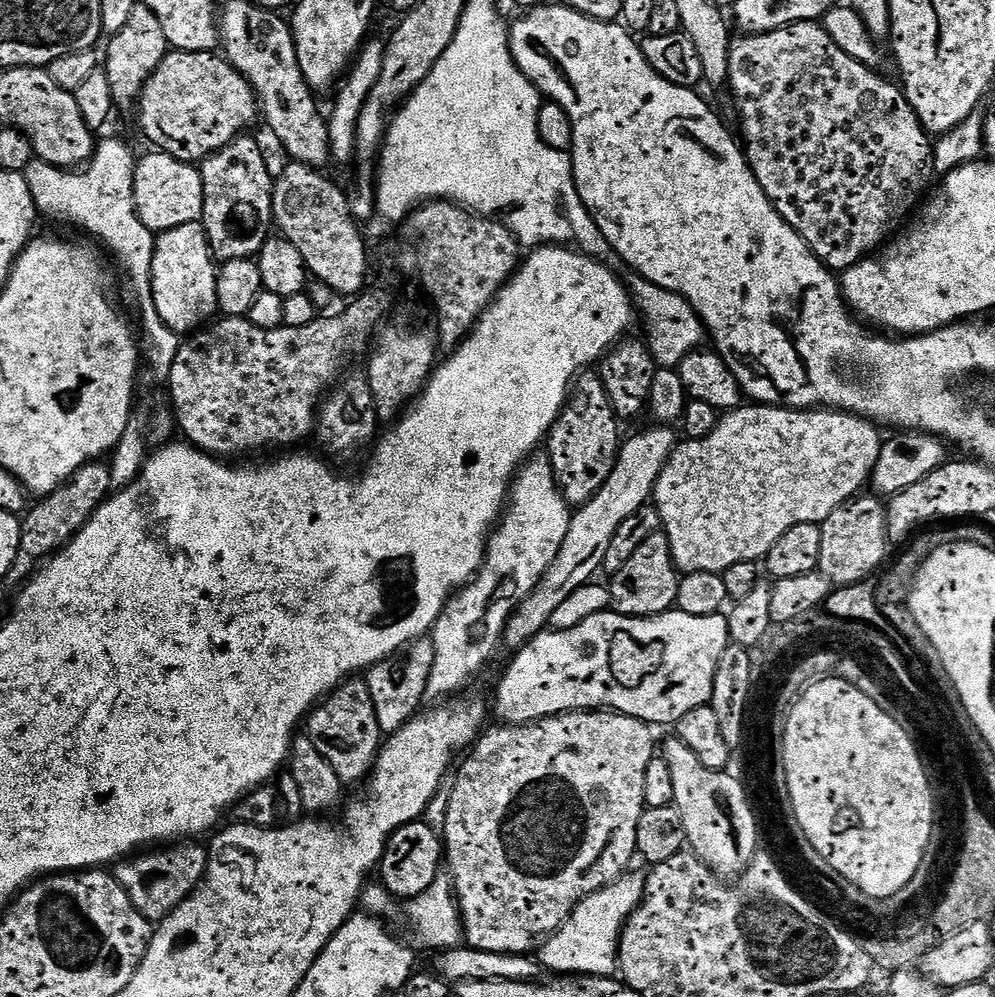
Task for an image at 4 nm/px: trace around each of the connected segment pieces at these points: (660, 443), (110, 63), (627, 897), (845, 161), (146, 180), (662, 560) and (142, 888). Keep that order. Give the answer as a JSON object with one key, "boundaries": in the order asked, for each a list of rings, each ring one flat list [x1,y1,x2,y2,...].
{"boundaries":[[[656,426,648,428,637,436,623,441,616,458,616,465,608,475,608,481,601,486,586,503,579,505,571,513,568,521,568,533,562,542,556,561,549,568,544,579,536,586,535,592,528,594,519,601,518,607,508,620,504,628,503,643,509,644,512,650,527,644,533,636,548,628,550,614,557,609,559,603,564,602,574,590,589,583,592,576,601,567,602,561,612,540,625,527,624,524,644,503,651,501,654,496,656,479,664,469,664,464,672,451,676,449,678,437,671,432,671,427]],[[136,2,133,10,126,15,126,21,120,33,108,44,108,61,103,61,102,68,107,73,109,90,117,105,137,101,144,84,152,76,157,65,162,63,170,51,166,34,162,30,160,20,141,2]],[[629,870,605,888,599,888,568,915,567,920,539,945,540,960,552,971,552,974,575,974,577,976,611,977,618,968,618,943,624,923,640,906,644,897,645,873]],[[801,22,773,32,763,32,757,36,744,34,739,38,741,40,731,41,728,50,726,88,732,91,732,100,736,103,737,114,740,115,740,128,744,131,742,144,746,149,748,165,756,175,756,181,762,186,778,215,803,238,808,249,820,259,821,264,832,270,854,266,873,250,879,249,897,231,896,223,900,219,903,221,925,195,924,183,928,180,934,151,929,133,921,128,919,120,916,119,916,112,905,100,903,91,895,83,887,84,882,77,875,76,869,65,847,56,819,23]],[[153,153,140,158,134,167,133,198,139,220,155,234,201,221,203,184,199,169,168,153]],[[656,530,649,534,645,540,641,539,633,548,628,559,621,564,619,570,611,573,612,584,607,585,610,604,622,616,661,616,675,605,681,573,672,560,672,551,668,545,668,537,663,531]],[[176,842,171,846,149,851,152,852,149,856,140,856,144,854,129,855,115,865,117,868,116,872,114,871,114,879,124,887,124,892,130,898,130,902,135,906,138,914,142,914,150,922,162,921,200,886,208,869,208,854,203,847,199,848,196,844,199,843]]]}

